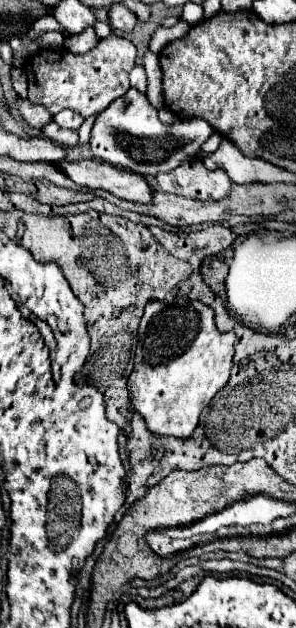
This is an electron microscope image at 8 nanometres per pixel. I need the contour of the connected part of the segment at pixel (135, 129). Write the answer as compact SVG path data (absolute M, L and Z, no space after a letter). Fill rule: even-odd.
M132 87L126 95L110 103L106 111L98 113L90 135L90 153L96 159L140 175L158 175L178 167L188 157L198 157L200 147L210 133L214 133L214 127L204 119L180 119L172 125L162 123L146 95Z

